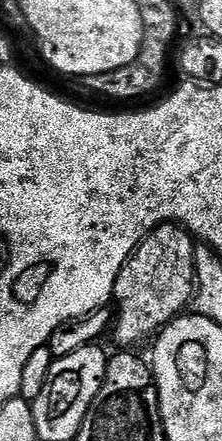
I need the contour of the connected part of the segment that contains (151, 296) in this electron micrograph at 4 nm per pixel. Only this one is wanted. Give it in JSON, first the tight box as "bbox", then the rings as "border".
{"bbox":[113,223,197,346],"border":[[[176,223],[157,226],[139,243],[135,253],[125,262],[115,283],[113,300],[116,305],[119,303],[119,310],[117,309],[117,315],[114,317],[113,334],[115,332],[115,340],[119,346],[135,346],[131,344],[139,344],[142,340],[147,339],[150,341],[152,337],[162,332],[175,317],[184,315],[188,311],[197,287],[196,251],[196,237],[192,236],[182,224]]]}

